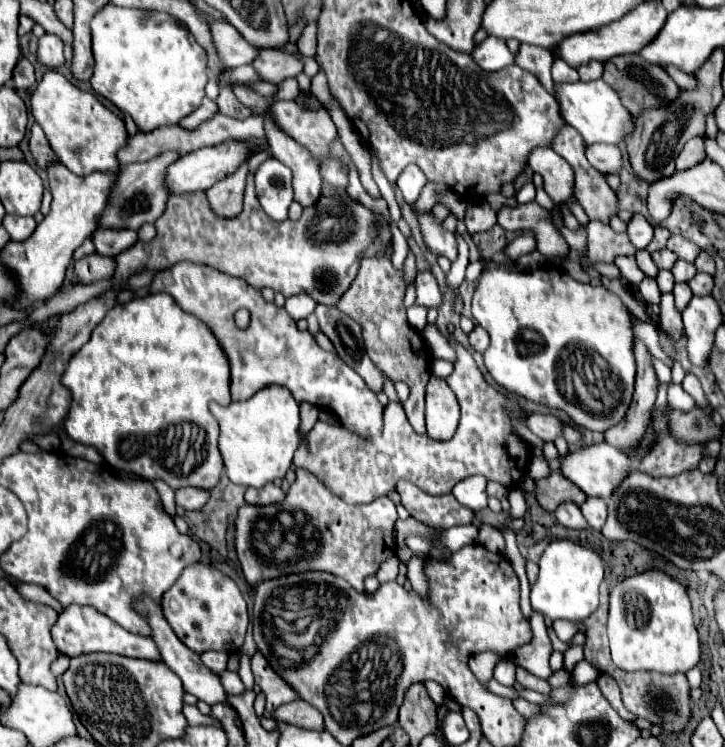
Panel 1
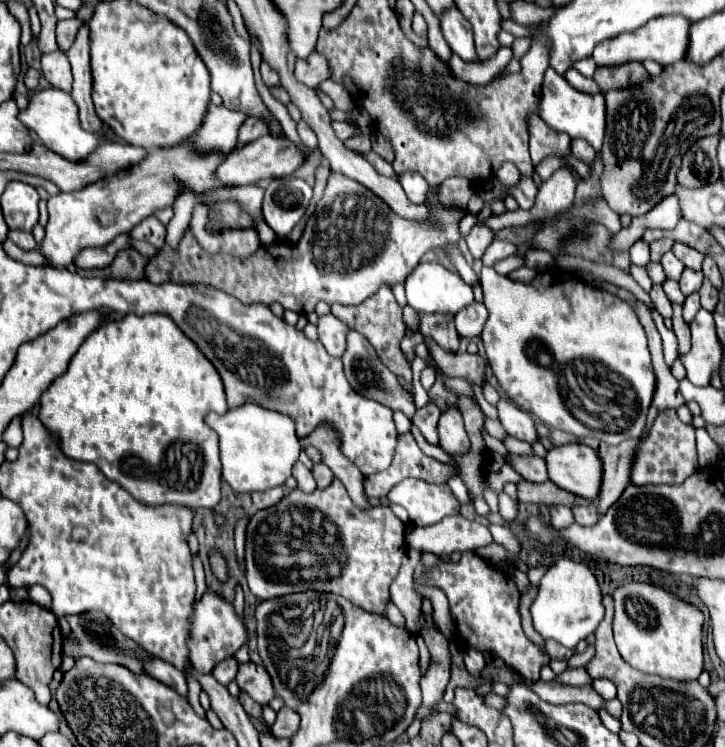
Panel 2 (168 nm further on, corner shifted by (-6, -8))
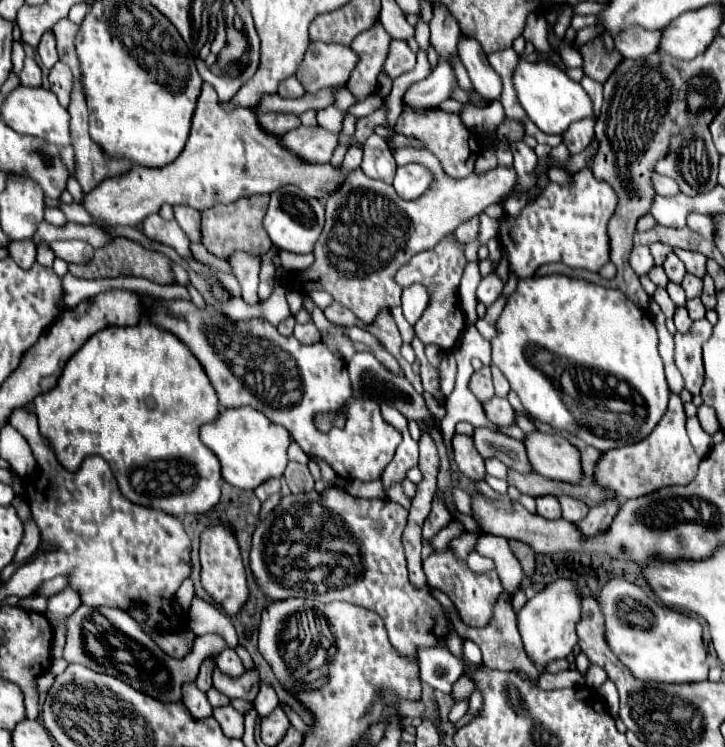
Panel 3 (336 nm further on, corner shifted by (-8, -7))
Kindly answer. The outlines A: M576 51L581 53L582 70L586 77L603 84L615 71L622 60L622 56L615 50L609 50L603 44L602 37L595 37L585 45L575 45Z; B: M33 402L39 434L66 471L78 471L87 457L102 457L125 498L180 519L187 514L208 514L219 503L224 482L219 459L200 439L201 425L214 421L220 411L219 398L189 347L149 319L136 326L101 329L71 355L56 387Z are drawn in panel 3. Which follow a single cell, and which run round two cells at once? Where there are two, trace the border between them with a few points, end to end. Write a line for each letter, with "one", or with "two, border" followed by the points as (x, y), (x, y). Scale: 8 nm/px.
A: one
B: one

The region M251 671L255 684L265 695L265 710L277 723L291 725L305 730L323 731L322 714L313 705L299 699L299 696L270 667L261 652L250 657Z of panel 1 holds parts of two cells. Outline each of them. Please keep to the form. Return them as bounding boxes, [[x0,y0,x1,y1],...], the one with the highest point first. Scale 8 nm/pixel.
[[250,652,299,714],[270,699,324,731]]

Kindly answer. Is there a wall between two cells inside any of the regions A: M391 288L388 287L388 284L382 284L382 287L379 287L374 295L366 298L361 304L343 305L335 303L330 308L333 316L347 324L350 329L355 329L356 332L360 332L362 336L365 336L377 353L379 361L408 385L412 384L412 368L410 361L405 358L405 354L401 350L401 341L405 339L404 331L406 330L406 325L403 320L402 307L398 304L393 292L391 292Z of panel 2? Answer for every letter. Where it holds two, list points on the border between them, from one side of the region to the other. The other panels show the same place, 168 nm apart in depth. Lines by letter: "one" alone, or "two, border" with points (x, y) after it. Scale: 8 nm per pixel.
A: one

